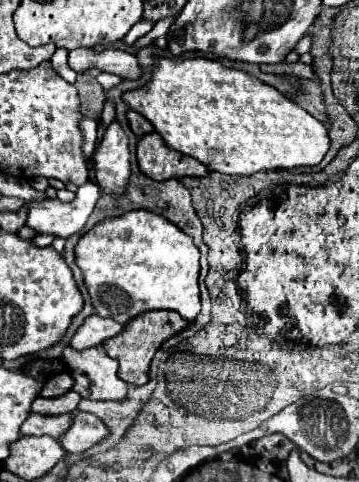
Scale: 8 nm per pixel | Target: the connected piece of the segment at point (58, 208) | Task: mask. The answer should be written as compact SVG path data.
M87 179L77 191L75 201L64 203L58 198L47 201L31 201L27 225L33 227L37 233L49 233L57 237L71 237L73 233L79 233L95 203L99 199L99 185Z

